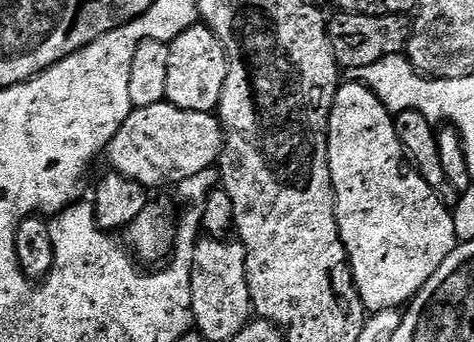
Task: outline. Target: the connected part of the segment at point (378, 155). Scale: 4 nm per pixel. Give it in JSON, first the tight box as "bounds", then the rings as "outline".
{"bounds":[327,80,457,311],"outline":[[[352,80],[352,82],[344,81],[333,100],[333,108],[331,109],[329,124],[327,125],[327,155],[329,156],[331,183],[335,189],[335,215],[339,221],[339,235],[347,249],[347,256],[351,264],[351,274],[355,278],[355,287],[359,289],[359,299],[363,302],[364,311],[398,310],[406,307],[411,299],[421,292],[421,288],[425,288],[425,284],[429,284],[429,276],[433,276],[433,272],[437,272],[437,268],[441,268],[441,264],[445,264],[447,257],[455,251],[457,237],[454,232],[452,211],[443,203],[443,199],[437,197],[433,192],[433,188],[429,188],[429,184],[425,184],[423,177],[411,165],[401,140],[395,131],[393,115],[385,108],[385,104],[381,104],[381,100],[377,100],[374,92],[358,80]]]}

